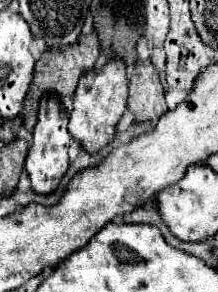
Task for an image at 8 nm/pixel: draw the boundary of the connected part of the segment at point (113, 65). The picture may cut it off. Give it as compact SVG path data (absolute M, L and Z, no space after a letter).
M111 59L105 67L85 73L73 95L73 111L69 115L69 133L87 153L97 153L109 145L115 137L117 123L127 109L127 77L125 65L119 59Z

